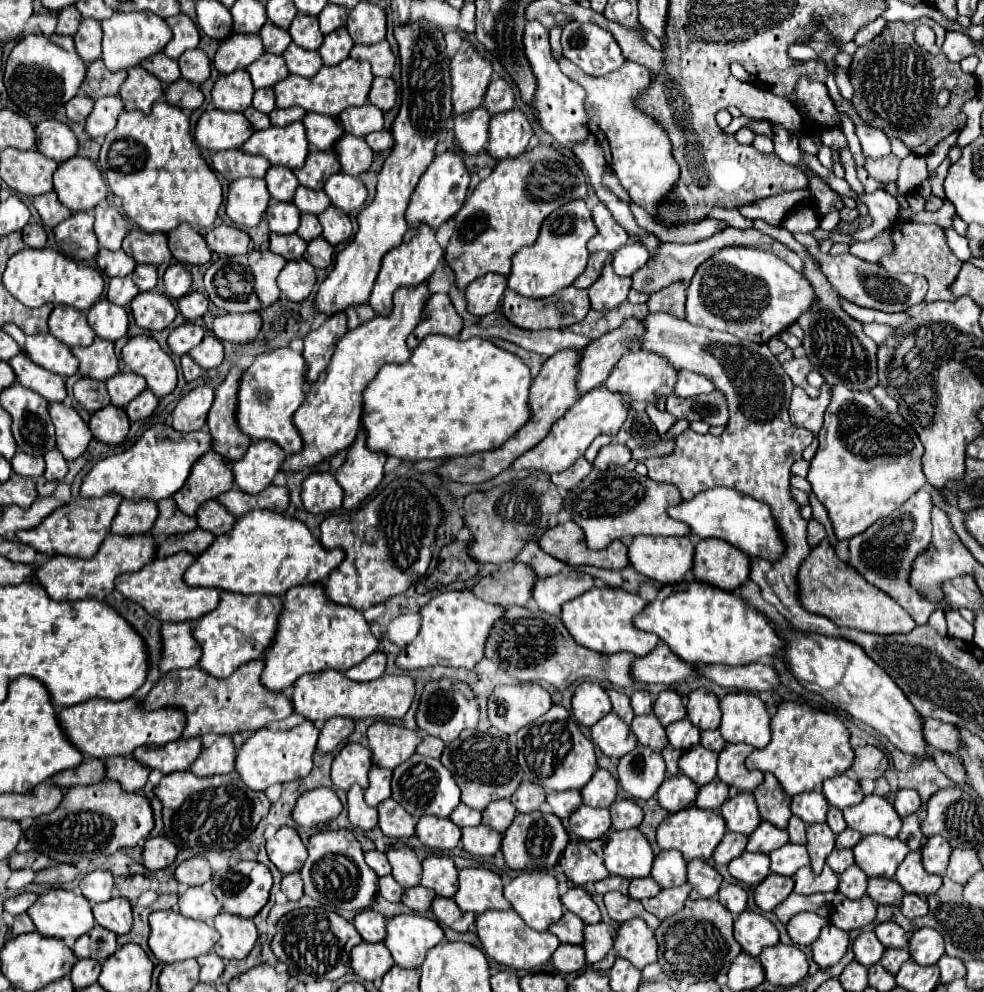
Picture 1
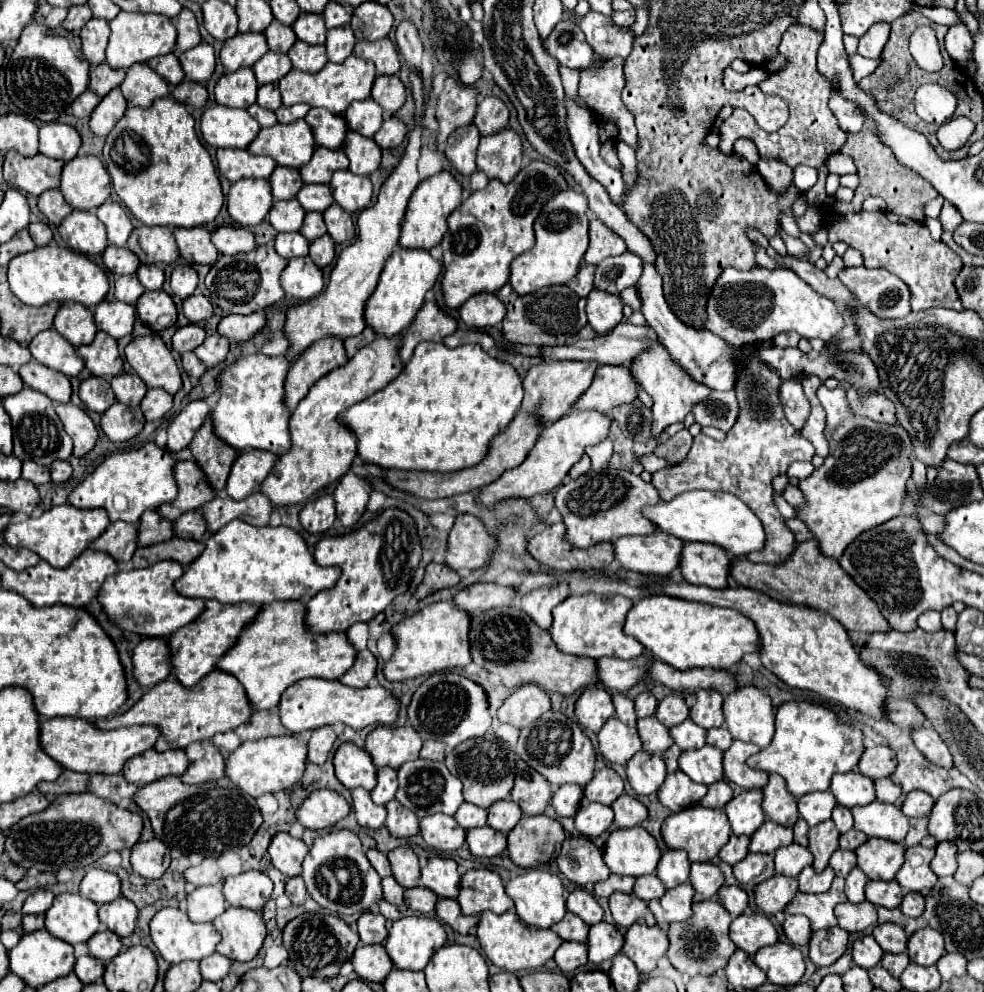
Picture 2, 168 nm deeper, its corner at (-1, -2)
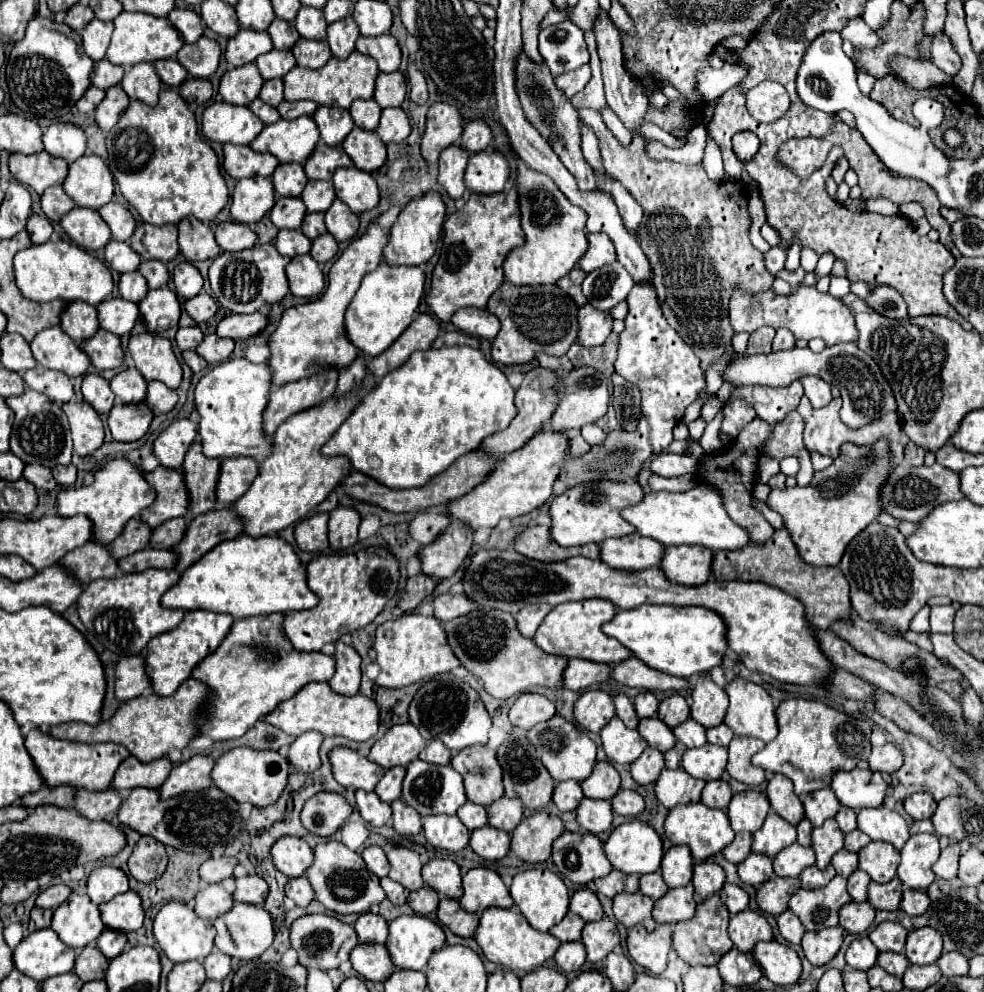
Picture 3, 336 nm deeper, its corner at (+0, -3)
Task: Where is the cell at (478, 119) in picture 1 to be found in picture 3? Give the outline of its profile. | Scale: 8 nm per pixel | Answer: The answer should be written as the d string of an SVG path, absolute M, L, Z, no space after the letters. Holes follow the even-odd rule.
M457 145L447 147L441 157L439 157L439 175L437 183L447 191L451 199L461 199L465 193L465 183L463 183L463 171L467 167L469 153L463 151Z

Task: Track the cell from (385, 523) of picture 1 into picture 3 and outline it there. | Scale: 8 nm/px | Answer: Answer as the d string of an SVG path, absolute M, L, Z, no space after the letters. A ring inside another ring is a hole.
M367 549L349 555L321 555L307 565L309 589L319 597L315 609L287 613L283 633L297 651L321 651L325 643L339 641L341 635L371 623L385 603L395 595L399 567L395 557L383 549Z

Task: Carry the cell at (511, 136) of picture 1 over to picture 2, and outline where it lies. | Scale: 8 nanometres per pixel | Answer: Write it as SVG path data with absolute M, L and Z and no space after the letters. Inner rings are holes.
M504 128L492 138L482 138L478 148L478 170L486 176L510 182L522 168L522 138L516 130Z

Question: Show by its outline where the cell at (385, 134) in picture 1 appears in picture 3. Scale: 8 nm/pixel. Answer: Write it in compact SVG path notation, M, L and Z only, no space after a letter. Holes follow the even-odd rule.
M383 109L381 123L377 127L377 135L383 139L383 143L401 143L411 133L409 119L403 109Z

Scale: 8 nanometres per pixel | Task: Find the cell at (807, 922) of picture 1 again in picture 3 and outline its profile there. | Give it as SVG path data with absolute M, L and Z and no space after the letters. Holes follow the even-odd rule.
M789 909L779 915L777 927L779 927L779 933L781 933L789 943L793 943L793 945L799 945L799 943L801 943L801 937L803 937L803 933L805 933L805 927L803 927L801 921L797 919L797 915L793 915Z

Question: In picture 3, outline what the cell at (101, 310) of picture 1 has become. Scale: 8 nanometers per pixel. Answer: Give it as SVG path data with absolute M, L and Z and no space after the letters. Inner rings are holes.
M111 297L99 303L99 325L105 331L111 331L115 335L125 335L131 333L137 317L139 317L139 307L131 301L125 301L121 297Z

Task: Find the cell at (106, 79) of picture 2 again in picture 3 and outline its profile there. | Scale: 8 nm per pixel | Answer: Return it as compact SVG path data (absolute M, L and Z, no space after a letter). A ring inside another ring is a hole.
M103 59L95 67L95 71L91 75L91 83L99 89L109 89L109 87L117 85L121 81L121 77L123 77L123 67L113 65L107 59Z

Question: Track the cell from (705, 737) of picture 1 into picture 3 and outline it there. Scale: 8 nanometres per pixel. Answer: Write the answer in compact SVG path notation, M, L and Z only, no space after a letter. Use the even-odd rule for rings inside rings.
M725 723L707 729L707 739L709 739L709 743L713 743L713 745L723 745L723 747L727 747L727 745L731 743L733 735L735 735L735 733L733 733Z

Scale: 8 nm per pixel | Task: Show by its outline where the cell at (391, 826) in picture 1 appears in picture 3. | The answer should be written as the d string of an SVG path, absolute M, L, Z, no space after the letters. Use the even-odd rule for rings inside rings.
M397 799L391 803L393 807L393 829L399 835L405 837L413 837L421 831L421 815L407 803L403 803L403 799Z

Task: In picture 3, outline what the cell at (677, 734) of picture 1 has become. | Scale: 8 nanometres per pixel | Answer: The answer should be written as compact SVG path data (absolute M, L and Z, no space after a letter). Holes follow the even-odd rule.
M687 719L685 723L681 723L679 727L673 729L675 737L679 741L683 741L687 747L703 747L707 743L707 735L705 735L705 727L695 723L693 719Z

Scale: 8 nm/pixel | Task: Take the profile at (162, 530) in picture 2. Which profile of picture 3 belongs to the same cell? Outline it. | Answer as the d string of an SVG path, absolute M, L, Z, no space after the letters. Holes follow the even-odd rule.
M131 519L131 523L127 523L127 527L123 529L123 535L119 535L119 539L107 545L107 551L111 551L115 559L127 557L137 549L145 549L149 545L149 535L151 527L143 525L143 521L139 519Z

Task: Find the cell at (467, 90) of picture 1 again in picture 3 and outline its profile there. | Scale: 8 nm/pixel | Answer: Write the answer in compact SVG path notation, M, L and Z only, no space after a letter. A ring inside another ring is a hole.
M433 103L427 113L427 127L421 137L421 155L429 165L435 165L439 153L457 143L461 137L461 115L455 105Z

